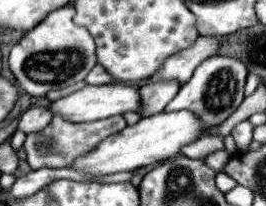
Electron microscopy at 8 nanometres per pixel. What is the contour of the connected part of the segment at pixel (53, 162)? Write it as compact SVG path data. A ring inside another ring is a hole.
M53 116L51 124L49 124L45 130L41 130L41 132L37 132L37 134L29 134L29 136L25 138L25 144L23 144L23 146L25 146L25 150L27 150L27 162L29 162L29 166L31 166L33 170L43 168L43 166L47 166L47 168L65 168L65 166L69 166L77 156L81 156L81 154L93 150L103 138L121 132L125 126L127 126L127 124L125 124L125 118L123 118L123 116L113 116L113 118L105 118L105 120L95 120L95 122L81 122L81 124L67 122L67 120L63 120L61 116ZM43 140L49 140L49 148L45 148L43 152L37 152L37 142L43 142Z

